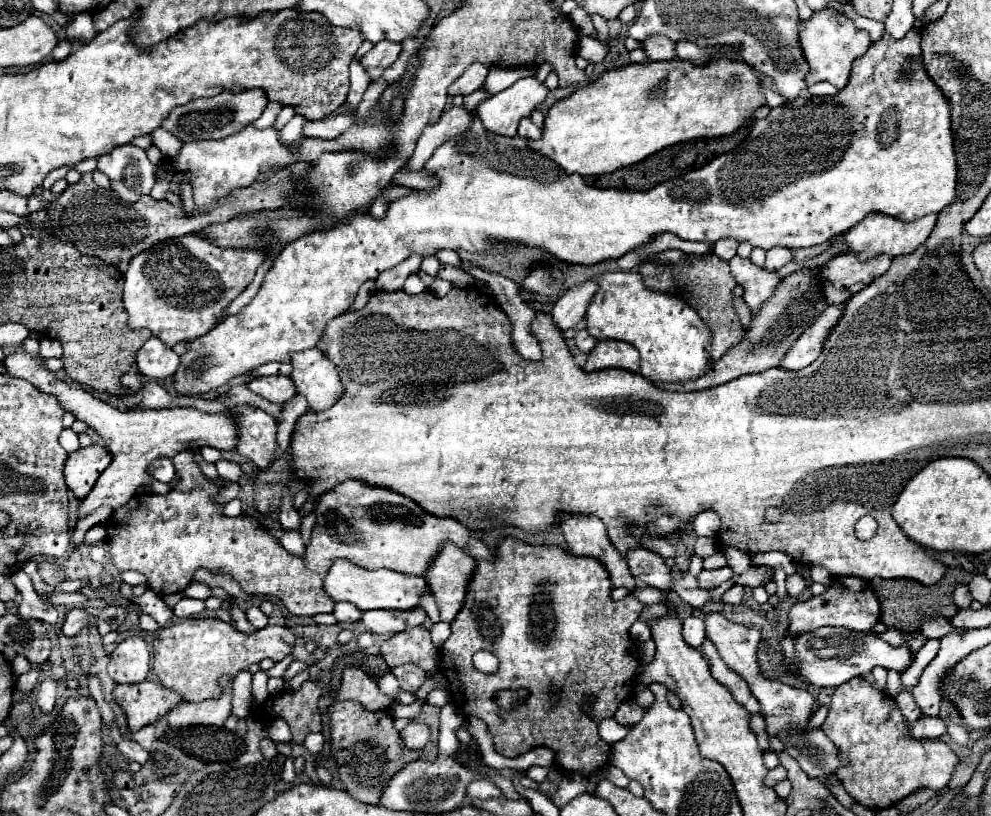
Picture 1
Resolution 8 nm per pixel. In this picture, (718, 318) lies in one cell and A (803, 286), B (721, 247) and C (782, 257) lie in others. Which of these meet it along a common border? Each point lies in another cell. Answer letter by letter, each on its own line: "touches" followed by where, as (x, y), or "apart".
A: touches (731, 347)
B: touches (720, 256)
C: apart

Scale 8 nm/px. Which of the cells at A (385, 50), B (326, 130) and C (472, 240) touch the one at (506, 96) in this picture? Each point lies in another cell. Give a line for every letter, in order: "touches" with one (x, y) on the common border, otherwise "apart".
A: apart
B: apart
C: touches (491, 131)

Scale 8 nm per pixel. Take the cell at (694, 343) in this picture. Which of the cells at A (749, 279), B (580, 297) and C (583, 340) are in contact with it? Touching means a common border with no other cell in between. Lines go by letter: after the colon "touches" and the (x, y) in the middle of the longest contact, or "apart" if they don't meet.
A: apart
B: touches (592, 296)
C: touches (591, 334)

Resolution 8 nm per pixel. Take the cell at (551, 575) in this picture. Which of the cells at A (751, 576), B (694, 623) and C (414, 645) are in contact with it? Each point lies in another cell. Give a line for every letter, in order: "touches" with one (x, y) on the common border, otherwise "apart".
A: apart
B: apart
C: touches (439, 660)

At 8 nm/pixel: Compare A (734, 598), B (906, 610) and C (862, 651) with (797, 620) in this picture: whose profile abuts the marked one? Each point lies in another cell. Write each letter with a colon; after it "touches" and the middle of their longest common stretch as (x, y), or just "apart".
A: apart
B: touches (878, 600)
C: touches (833, 626)

